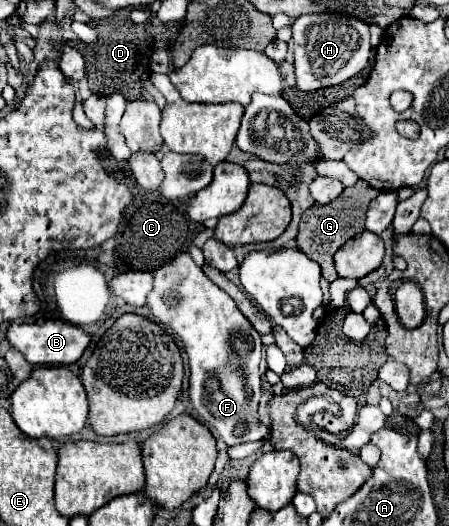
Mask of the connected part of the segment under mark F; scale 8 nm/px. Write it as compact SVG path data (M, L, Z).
M179 254L169 264L153 272L153 290L147 304L169 334L173 334L189 356L189 398L193 408L217 430L227 446L265 440L269 426L259 418L257 406L261 398L261 336L237 308L235 300L211 282L189 254Z

